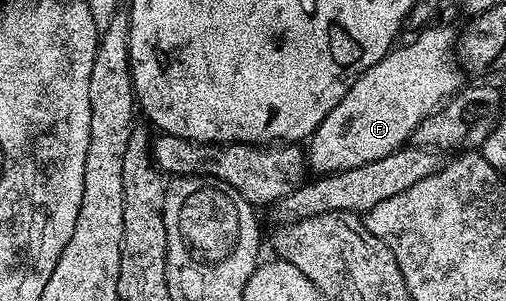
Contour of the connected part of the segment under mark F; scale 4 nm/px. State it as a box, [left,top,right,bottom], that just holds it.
[305,24,465,174]

